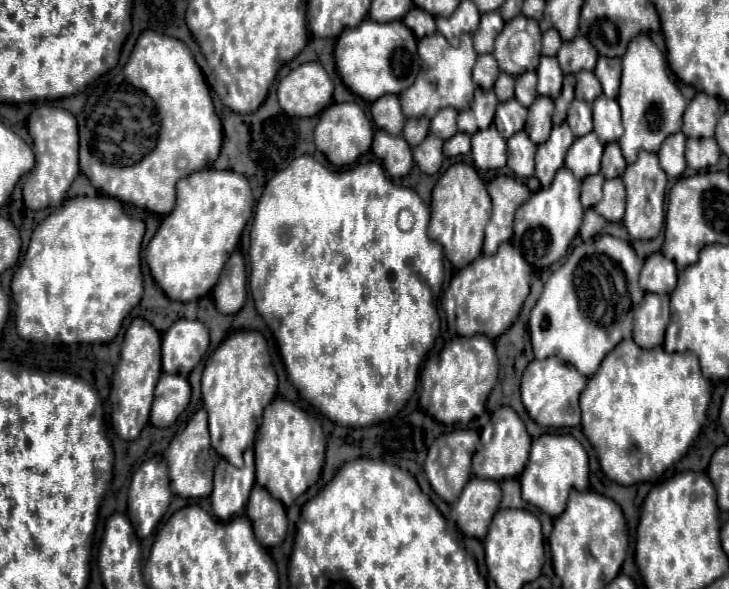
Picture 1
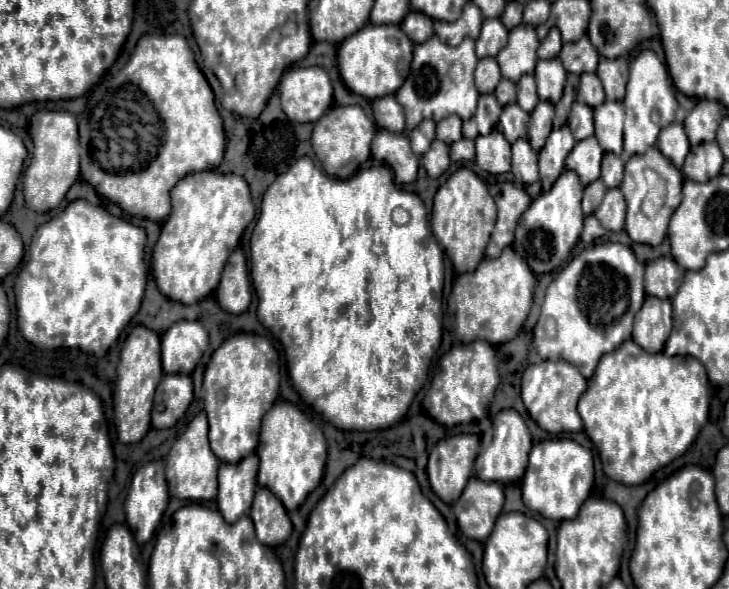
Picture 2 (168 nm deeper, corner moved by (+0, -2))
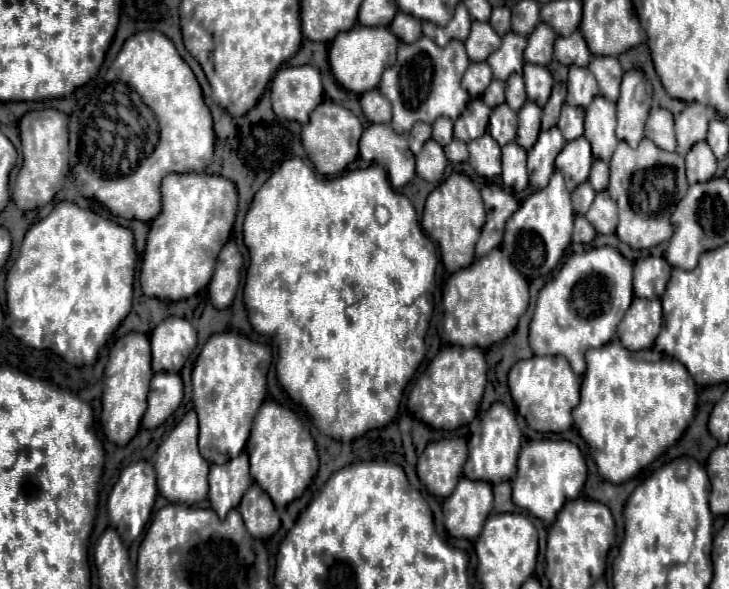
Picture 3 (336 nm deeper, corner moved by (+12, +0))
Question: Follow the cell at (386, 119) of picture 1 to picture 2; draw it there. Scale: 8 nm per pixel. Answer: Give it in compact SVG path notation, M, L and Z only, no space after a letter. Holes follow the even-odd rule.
M384 96L384 98L376 98L372 102L372 110L374 110L374 120L378 124L378 128L384 130L392 130L396 134L404 132L406 124L404 124L404 110L402 106L396 102L396 98Z

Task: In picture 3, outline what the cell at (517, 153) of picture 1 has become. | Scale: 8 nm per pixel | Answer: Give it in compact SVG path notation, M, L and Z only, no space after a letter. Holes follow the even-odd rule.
M516 142L502 146L502 182L514 192L522 192L528 186L526 150Z

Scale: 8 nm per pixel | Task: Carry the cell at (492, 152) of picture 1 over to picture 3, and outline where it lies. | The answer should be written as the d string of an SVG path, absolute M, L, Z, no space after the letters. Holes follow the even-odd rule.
M488 132L482 138L468 142L468 152L470 164L480 176L492 178L500 174L500 146L488 136Z

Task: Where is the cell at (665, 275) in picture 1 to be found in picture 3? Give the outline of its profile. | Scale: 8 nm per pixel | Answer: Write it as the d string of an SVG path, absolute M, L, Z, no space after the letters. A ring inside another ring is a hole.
M648 256L634 263L634 295L660 298L666 290L672 266L662 256Z

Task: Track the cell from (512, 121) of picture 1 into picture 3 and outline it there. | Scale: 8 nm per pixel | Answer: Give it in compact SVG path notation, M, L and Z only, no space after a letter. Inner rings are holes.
M500 104L492 110L488 132L500 146L516 140L516 126L518 126L518 116L512 108L508 108L508 104Z

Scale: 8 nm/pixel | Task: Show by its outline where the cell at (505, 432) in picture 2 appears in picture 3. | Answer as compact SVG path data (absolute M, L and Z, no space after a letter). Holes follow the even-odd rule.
M492 404L490 410L484 414L480 419L480 442L474 448L470 448L470 444L468 444L469 455L464 464L464 476L470 480L488 480L490 484L512 480L516 476L516 460L518 460L518 452L520 452L520 444L522 444L522 430L516 424L514 412L510 408L506 408L504 404Z

